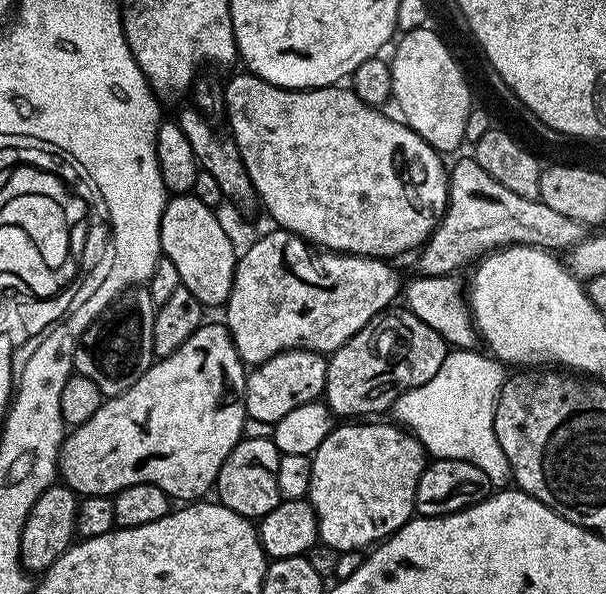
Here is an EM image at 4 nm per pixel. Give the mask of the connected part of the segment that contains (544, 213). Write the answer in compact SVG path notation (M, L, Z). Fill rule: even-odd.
M472 157L458 159L448 171L448 197L446 198L446 214L437 224L430 238L422 244L418 255L418 271L424 275L454 275L461 267L469 268L479 260L504 247L544 247L551 253L564 253L578 246L588 237L587 224L572 221L572 217L564 217L556 209L544 205L539 198L529 199L512 193L512 189L504 189L496 177L484 173L480 165Z

